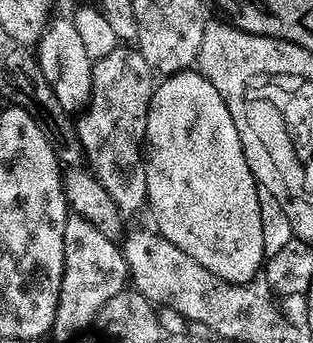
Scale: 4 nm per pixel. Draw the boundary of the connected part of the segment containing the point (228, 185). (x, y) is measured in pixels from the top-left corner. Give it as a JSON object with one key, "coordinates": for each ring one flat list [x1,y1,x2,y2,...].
{"coordinates":[[199,72,173,74,165,77,157,85,152,97,152,103,150,104,148,123,146,124,146,157,144,159,144,167,146,168,148,206,150,207,150,211,152,210,153,216,156,217,155,229,166,240,170,240,170,244,182,248,182,252,186,252,186,256,198,260,198,264,202,264,202,268,214,272,214,276,218,276,235,286,249,285,253,281,251,278,256,273,259,275,265,269,266,257,263,248,262,210,259,208,260,186,255,176,252,175,252,169,246,160,246,152,242,148,240,133,234,124,234,116,230,116,230,108,226,108,226,100,222,100,218,88,214,88,211,80,204,77,203,74]]}

